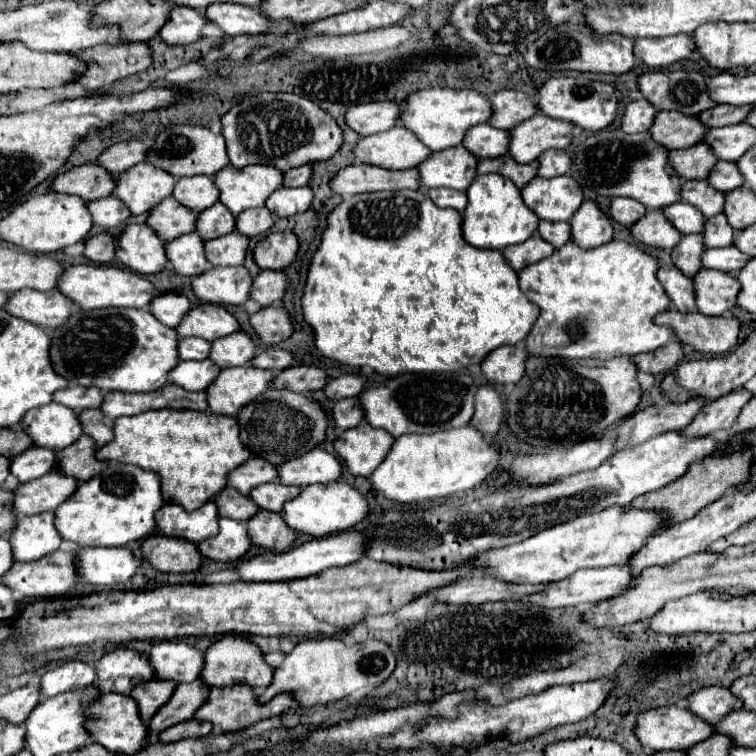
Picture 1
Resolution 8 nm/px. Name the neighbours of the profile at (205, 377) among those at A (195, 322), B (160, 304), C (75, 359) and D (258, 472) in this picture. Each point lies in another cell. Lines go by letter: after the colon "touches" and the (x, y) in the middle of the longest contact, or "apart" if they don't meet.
A: apart
B: apart
C: touches (169, 370)
D: apart

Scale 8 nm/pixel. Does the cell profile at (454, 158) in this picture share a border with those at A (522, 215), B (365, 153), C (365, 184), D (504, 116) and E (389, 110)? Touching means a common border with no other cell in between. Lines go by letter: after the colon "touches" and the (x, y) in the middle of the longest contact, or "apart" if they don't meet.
A: touches (471, 183)
B: touches (423, 160)
C: touches (417, 176)
D: apart
E: apart

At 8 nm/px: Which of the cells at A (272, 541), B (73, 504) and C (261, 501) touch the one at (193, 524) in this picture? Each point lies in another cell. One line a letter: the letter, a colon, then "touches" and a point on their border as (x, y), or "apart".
A: apart
B: touches (154, 515)
C: apart

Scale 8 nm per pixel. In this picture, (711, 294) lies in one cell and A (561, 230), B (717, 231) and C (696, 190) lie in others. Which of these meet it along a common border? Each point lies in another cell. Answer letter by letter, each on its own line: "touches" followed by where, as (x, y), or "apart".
A: apart
B: apart
C: apart

